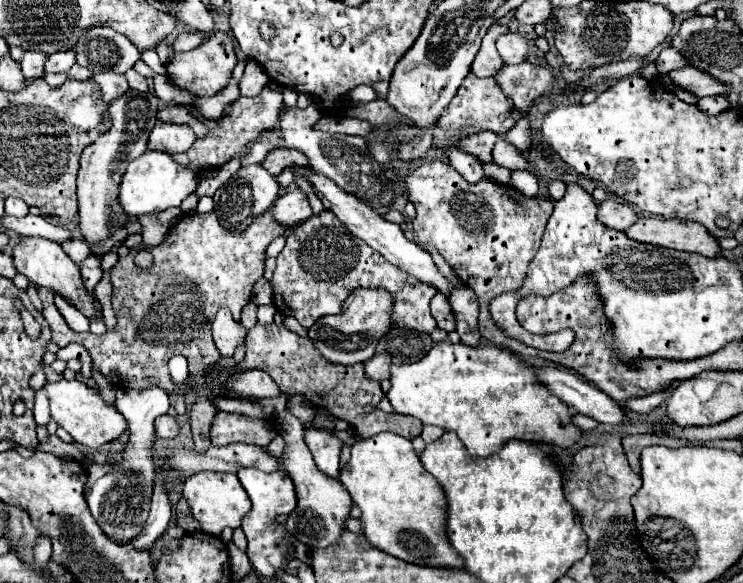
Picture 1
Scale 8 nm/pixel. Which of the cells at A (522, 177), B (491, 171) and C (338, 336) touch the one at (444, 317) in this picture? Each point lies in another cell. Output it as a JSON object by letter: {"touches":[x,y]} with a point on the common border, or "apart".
{"A":"apart","B":"apart","C":"apart"}

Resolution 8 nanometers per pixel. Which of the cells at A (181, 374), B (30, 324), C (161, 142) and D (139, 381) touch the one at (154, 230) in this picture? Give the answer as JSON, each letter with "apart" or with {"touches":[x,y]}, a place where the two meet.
{"A":"apart","B":"apart","C":"apart","D":{"touches":[161,241]}}

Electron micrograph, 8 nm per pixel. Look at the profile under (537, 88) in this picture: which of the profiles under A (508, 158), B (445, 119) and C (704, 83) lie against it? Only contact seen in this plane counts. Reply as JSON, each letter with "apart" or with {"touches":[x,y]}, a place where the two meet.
{"A":"apart","B":{"touches":[504,92]},"C":"apart"}

